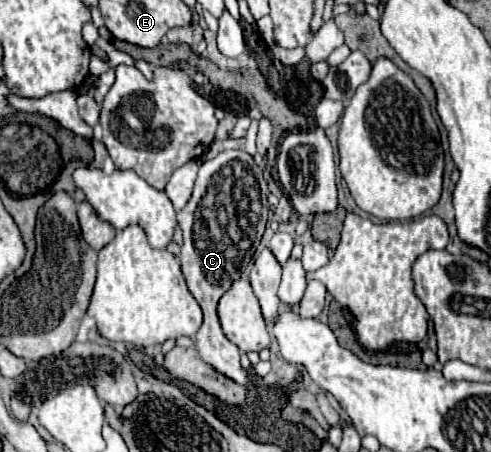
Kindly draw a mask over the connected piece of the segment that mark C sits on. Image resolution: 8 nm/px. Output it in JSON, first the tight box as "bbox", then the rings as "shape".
{"bbox":[178,150,270,386],"shape":[[[226,150],[200,166],[192,198],[184,210],[178,212],[178,224],[184,232],[180,254],[182,272],[190,294],[204,312],[204,324],[196,334],[196,350],[206,364],[242,386],[248,384],[248,374],[240,366],[236,344],[222,332],[216,308],[232,282],[242,276],[260,244],[268,218],[268,194],[270,190],[254,158],[244,150]]]}

